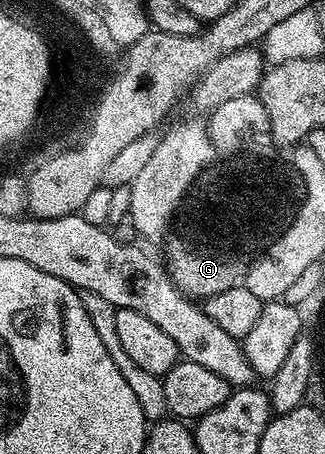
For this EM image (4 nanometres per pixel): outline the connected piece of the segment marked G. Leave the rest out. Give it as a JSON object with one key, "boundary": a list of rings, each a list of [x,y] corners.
{"boundary":[[[242,148],[236,152],[230,153],[222,160],[214,161],[212,166],[207,166],[200,176],[193,181],[193,185],[188,194],[181,199],[180,207],[171,223],[171,233],[164,239],[165,258],[163,265],[169,272],[169,278],[187,297],[194,300],[204,300],[211,296],[219,296],[219,292],[227,292],[227,288],[244,283],[245,274],[249,270],[250,264],[257,261],[266,250],[272,246],[273,241],[282,234],[293,222],[293,217],[297,215],[297,207],[303,197],[302,187],[299,185],[299,179],[290,163],[285,162],[277,154],[272,154],[269,150],[257,150],[254,154],[248,154],[248,149]]]}

